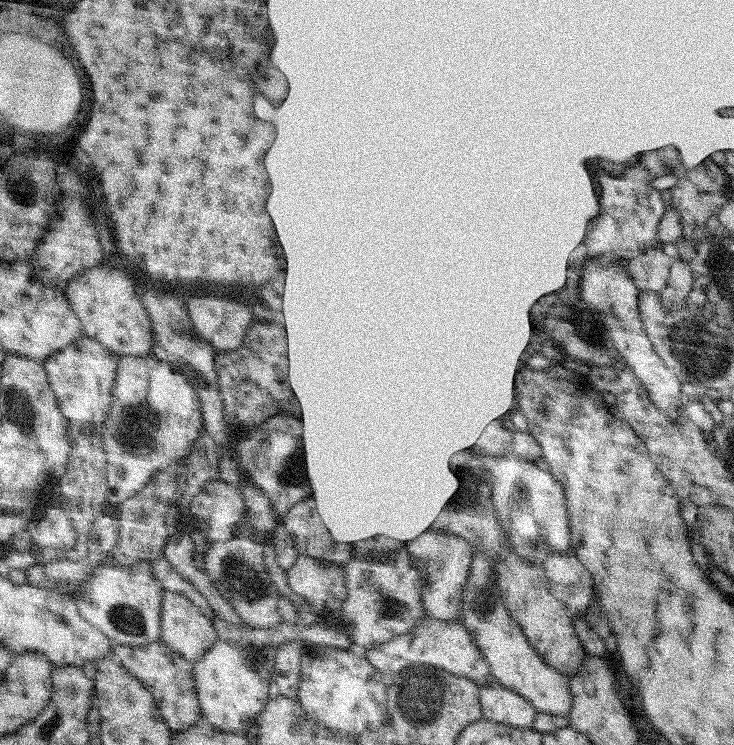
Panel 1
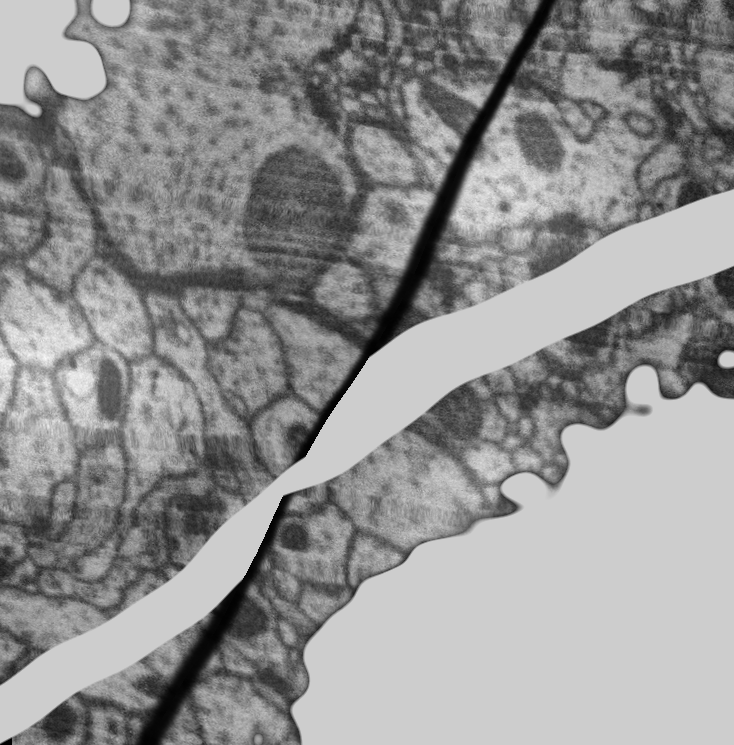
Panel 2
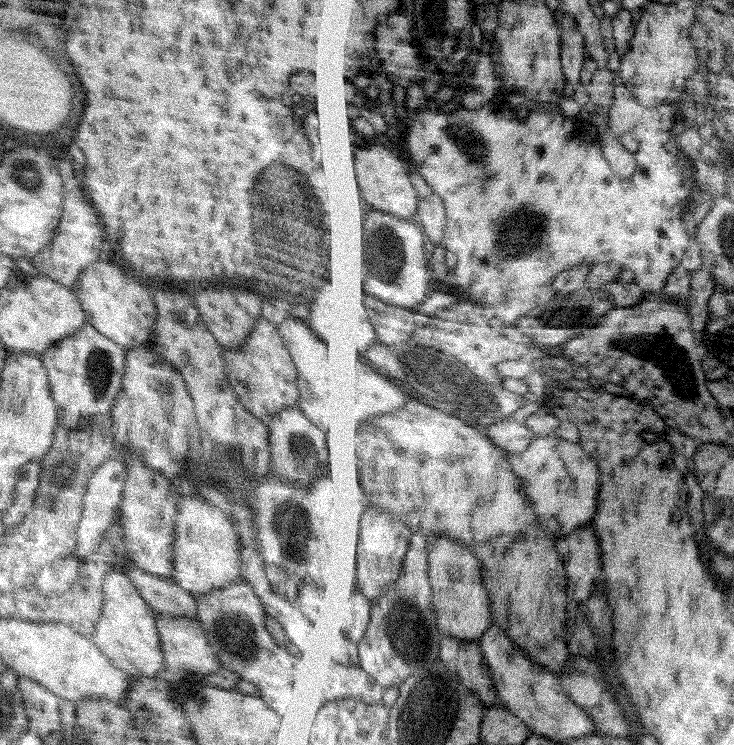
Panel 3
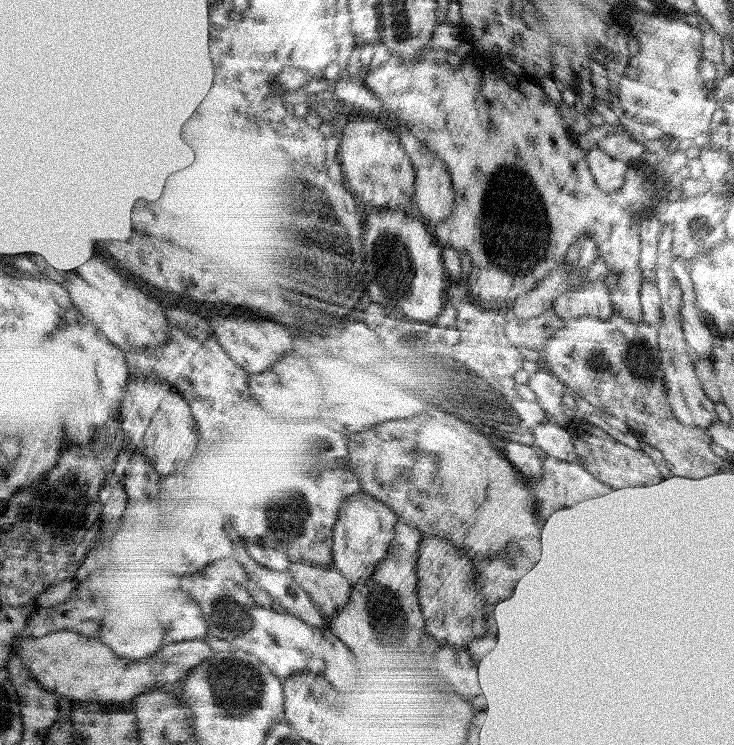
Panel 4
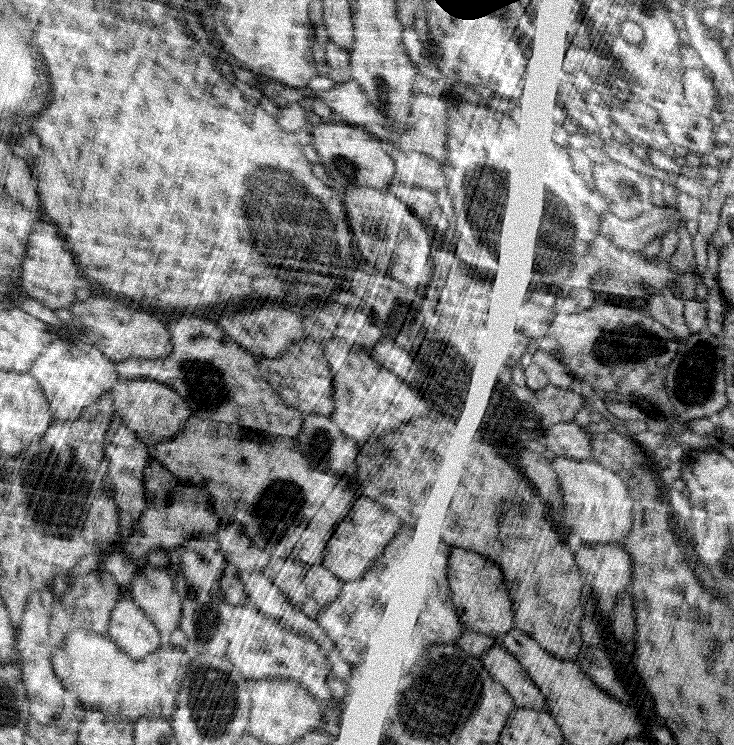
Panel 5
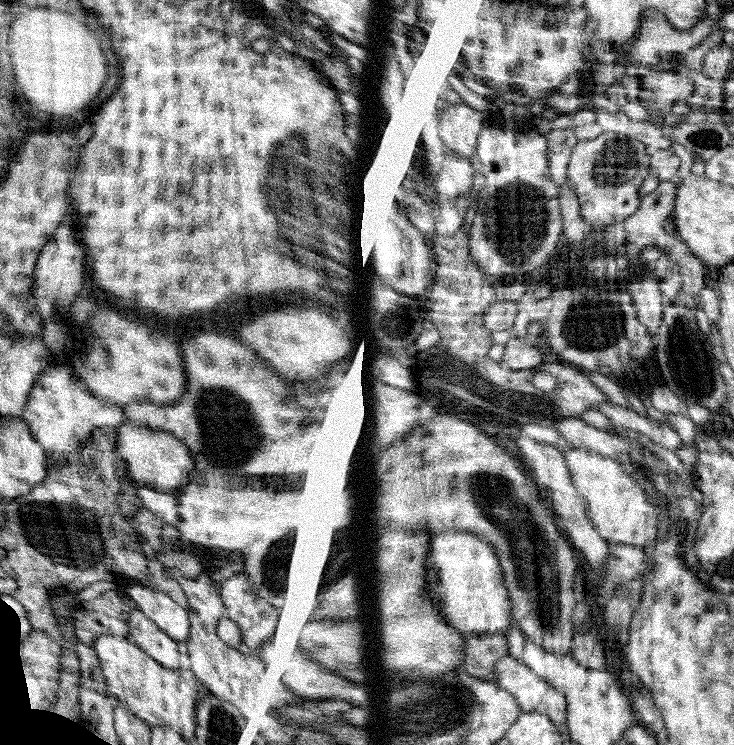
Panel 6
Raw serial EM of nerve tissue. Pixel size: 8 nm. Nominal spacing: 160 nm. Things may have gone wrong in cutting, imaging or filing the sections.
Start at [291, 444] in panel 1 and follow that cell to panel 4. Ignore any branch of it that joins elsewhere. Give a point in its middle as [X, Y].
[320, 449]

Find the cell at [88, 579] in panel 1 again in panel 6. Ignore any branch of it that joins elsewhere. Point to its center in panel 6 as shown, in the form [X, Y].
[149, 638]

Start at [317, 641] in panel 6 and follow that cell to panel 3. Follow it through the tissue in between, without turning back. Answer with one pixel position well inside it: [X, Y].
[352, 614]

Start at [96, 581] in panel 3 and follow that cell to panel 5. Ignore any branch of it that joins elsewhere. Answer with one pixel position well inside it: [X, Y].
[92, 601]

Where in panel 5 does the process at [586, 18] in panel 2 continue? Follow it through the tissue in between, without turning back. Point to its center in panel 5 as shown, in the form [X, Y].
[654, 73]

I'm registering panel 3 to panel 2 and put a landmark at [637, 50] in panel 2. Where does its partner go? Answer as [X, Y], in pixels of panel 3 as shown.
[680, 86]

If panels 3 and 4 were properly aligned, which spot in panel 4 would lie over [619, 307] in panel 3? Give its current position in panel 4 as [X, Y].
[600, 320]

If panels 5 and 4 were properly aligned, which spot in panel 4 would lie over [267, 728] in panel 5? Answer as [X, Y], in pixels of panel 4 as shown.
[300, 735]

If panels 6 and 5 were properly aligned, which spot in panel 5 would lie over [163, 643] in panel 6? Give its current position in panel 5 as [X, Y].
[149, 635]

